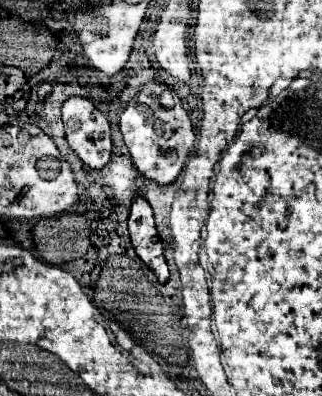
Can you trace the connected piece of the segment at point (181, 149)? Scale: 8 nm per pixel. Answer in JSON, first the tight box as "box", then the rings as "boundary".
{"box":[119,81,195,185],"boundary":[[[147,81],[141,91],[127,103],[125,111],[121,113],[119,119],[119,127],[125,139],[125,145],[133,157],[135,167],[139,169],[139,173],[143,173],[145,177],[167,185],[173,183],[177,179],[177,175],[183,169],[185,159],[189,157],[189,153],[193,151],[193,143],[195,143],[195,133],[191,127],[191,117],[185,111],[185,107],[181,105],[181,99],[177,99],[177,103],[171,109],[165,109],[159,103],[159,95],[167,89],[165,83],[161,81]]]}

